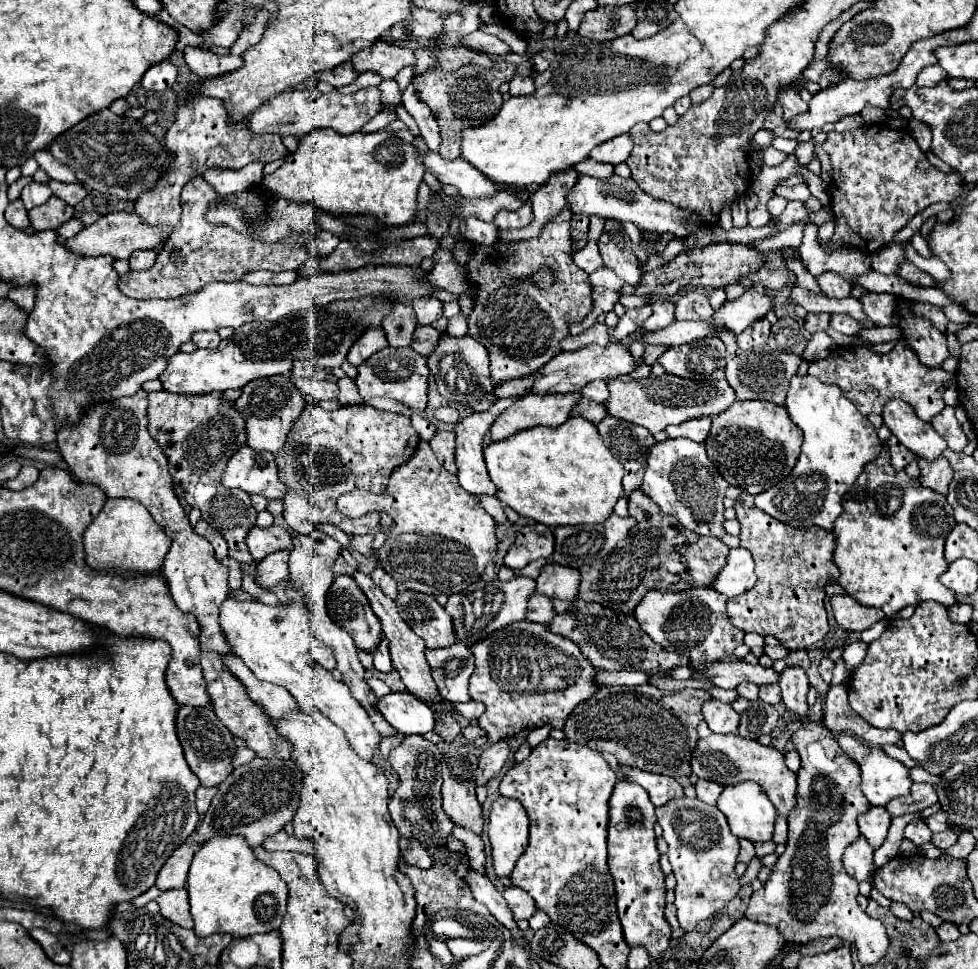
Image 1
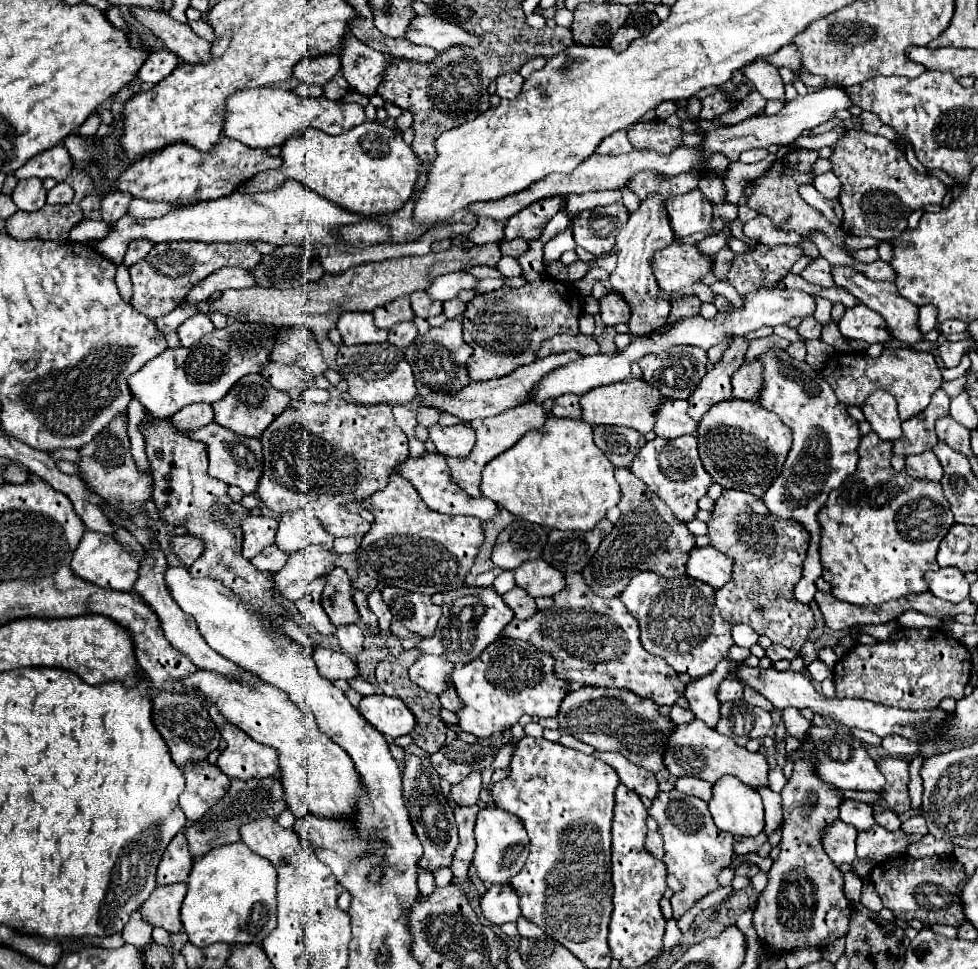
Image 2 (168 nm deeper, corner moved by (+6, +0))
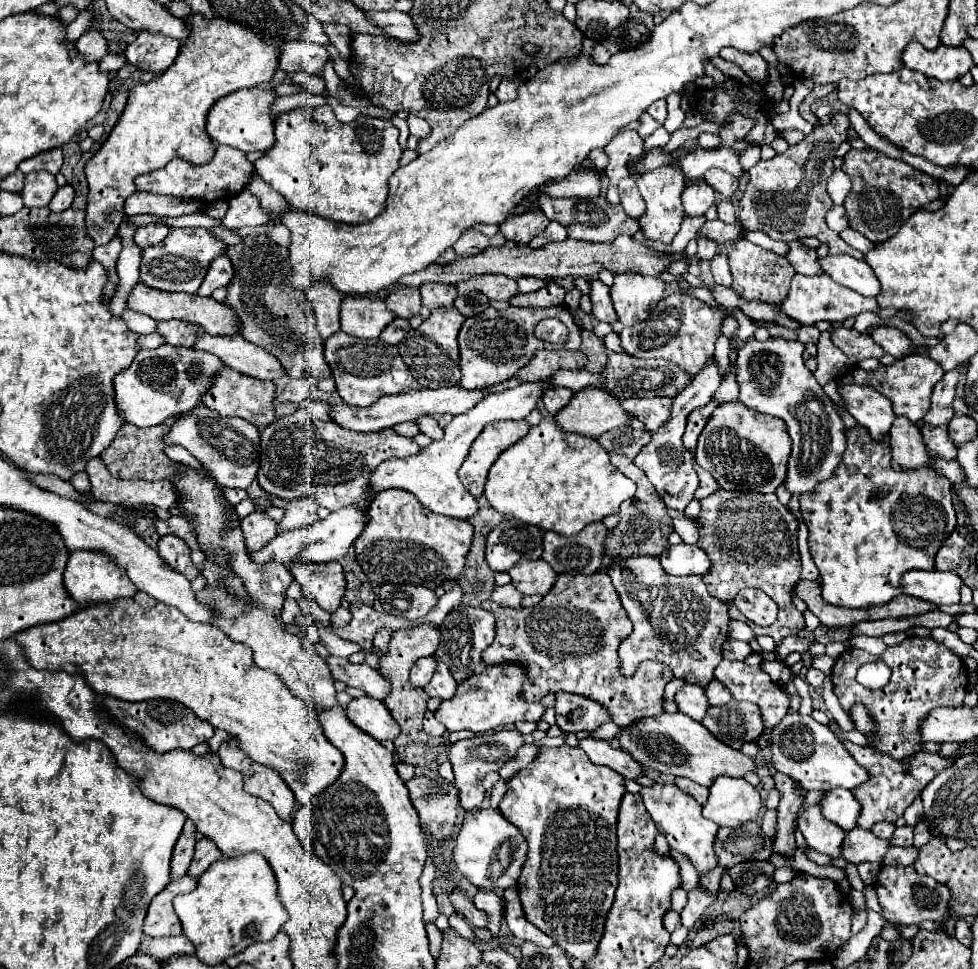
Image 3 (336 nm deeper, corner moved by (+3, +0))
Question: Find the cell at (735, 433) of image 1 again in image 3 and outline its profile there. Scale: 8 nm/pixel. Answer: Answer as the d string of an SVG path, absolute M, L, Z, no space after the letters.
M724 402L712 412L698 438L696 462L708 470L724 490L770 494L776 492L786 478L790 444L784 420L748 410L742 402Z

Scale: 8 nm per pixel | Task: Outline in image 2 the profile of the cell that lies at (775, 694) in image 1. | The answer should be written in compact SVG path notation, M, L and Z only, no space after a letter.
M749 686L744 687L743 699L746 702L749 702L749 704L751 704L753 706L765 708L765 710L767 710L767 712L773 712L773 710L775 710L775 708L773 708L773 704L771 704L771 702L769 702L769 700L765 700L765 698L763 698L763 696L761 696L761 694L757 694L757 692L755 692L755 690L750 688Z

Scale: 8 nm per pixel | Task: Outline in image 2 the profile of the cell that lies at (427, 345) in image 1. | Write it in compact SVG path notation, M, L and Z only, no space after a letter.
M399 322L393 326L393 330L389 330L389 342L399 346L399 348L407 348L417 336L417 328L413 322Z

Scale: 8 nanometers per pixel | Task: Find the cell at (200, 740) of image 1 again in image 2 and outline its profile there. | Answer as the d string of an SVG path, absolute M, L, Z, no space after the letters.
M159 692L157 696L151 698L151 702L153 702L153 724L163 736L163 740L167 742L169 754L179 768L185 764L185 760L191 760L191 762L205 760L211 750L219 748L221 734L215 728L213 720L209 718L199 698L193 698L193 694Z

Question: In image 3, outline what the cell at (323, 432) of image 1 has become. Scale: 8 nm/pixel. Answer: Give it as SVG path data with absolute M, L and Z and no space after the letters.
M310 400L308 406L298 408L294 414L284 416L268 424L260 432L262 454L258 484L270 496L280 500L296 500L302 496L316 498L318 506L336 512L344 506L368 504L368 478L380 462L388 458L406 458L420 452L420 446L412 438L400 436L394 428L378 430L372 434L360 434L344 430L328 418L326 400Z

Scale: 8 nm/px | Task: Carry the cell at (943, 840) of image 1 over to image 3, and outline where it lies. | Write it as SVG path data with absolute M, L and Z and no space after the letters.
M894 846L886 852L882 864L884 866L888 866L888 864L890 866L910 866L916 862L916 854L920 854L920 848L916 848L916 846L910 846L910 848L908 846L906 848Z

